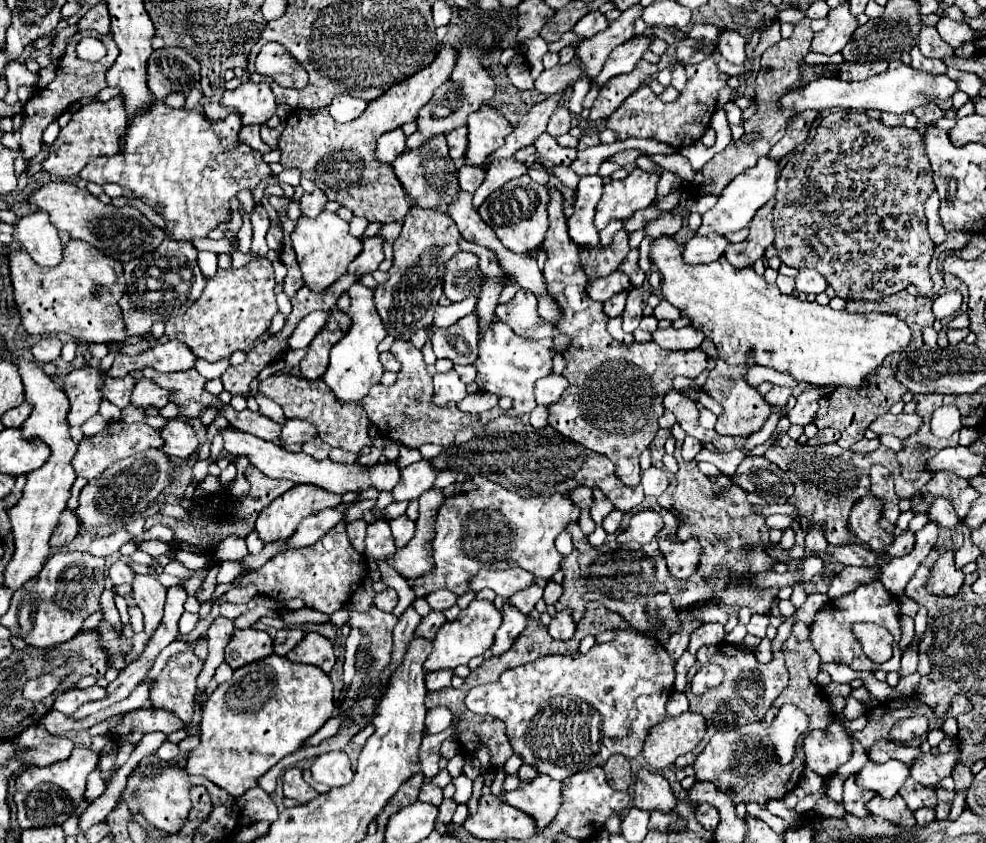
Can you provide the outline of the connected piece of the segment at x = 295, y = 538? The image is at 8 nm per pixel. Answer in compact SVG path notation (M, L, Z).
M323 510L319 514L307 516L299 528L295 530L295 534L291 538L285 540L285 548L283 550L297 550L297 548L307 548L311 544L315 544L327 530L331 530L333 526L337 526L339 522L345 522L345 512L343 510Z

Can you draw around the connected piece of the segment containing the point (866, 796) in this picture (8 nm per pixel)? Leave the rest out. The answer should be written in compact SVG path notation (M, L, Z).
M849 776L845 780L845 792L843 792L843 804L845 804L845 810L857 818L867 818L869 812L865 808L867 800L871 800L875 796L875 792L871 790L863 790L857 786L855 782L855 776Z

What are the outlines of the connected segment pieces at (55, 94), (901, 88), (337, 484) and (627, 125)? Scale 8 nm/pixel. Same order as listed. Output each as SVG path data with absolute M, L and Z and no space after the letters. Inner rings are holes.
M111 34L101 36L101 42L107 46L107 56L103 60L99 60L97 64L89 64L77 58L75 50L73 50L73 38L69 40L67 52L65 56L59 60L57 64L57 72L55 78L45 86L45 88L35 88L33 96L23 104L23 126L21 126L21 154L25 158L25 164L31 162L31 158L35 158L41 150L41 132L53 122L57 120L63 112L69 110L69 106L81 98L93 98L101 88L107 86L105 82L105 72L109 70L109 66L115 62L119 48L113 42Z
M901 60L889 62L889 68L873 76L865 82L843 82L837 78L815 78L807 82L801 88L789 90L783 94L779 100L779 108L793 110L793 112L805 112L805 110L833 110L833 108L843 108L843 110L881 110L881 112L893 112L893 114L903 114L909 112L917 106L925 106L929 100L927 96L939 96L939 98L949 98L951 94L957 92L957 82L951 80L949 76L933 76L925 72L915 72L911 66L903 64Z
M223 428L223 430L219 430L219 434L223 436L223 450L229 456L233 456L233 458L237 458L237 456L249 458L249 462L259 472L263 472L265 476L293 480L295 484L313 484L313 486L319 486L319 488L329 490L329 492L335 492L335 494L343 494L347 490L359 492L359 490L365 490L369 486L375 486L377 490L393 490L395 484L399 482L399 476L401 476L401 470L399 470L399 466L395 462L377 464L377 466L373 466L373 468L367 470L361 464L335 464L329 458L317 462L309 454L303 454L303 452L299 452L299 454L287 452L285 448L275 446L273 442L261 440L257 436L251 436L247 432L233 430L233 428Z
M709 56L699 64L687 64L687 78L689 78L687 86L683 88L683 92L679 92L675 102L661 102L651 88L641 86L607 118L607 128L617 132L617 140L653 138L673 148L681 148L697 142L703 136L703 132L709 128L711 116L717 108L717 94L727 84L729 74L721 72L717 68L715 58Z

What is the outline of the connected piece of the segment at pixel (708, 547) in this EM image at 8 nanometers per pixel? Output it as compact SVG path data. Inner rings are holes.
M679 444L675 448L675 458L679 460L681 470L677 472L677 502L673 496L673 512L675 516L683 522L677 530L677 536L681 540L687 540L691 536L697 536L703 548L701 554L701 564L699 564L699 574L709 576L713 570L733 570L735 574L743 576L751 572L751 578L759 572L769 572L773 564L777 564L767 552L765 548L769 546L769 530L765 524L765 518L757 512L753 512L745 492L739 486L731 486L729 490L719 490L717 486L713 486L713 482L707 480L707 476L703 476L697 470L697 462L685 462L681 456L677 456ZM753 544L757 546L755 552L743 554L741 548Z

